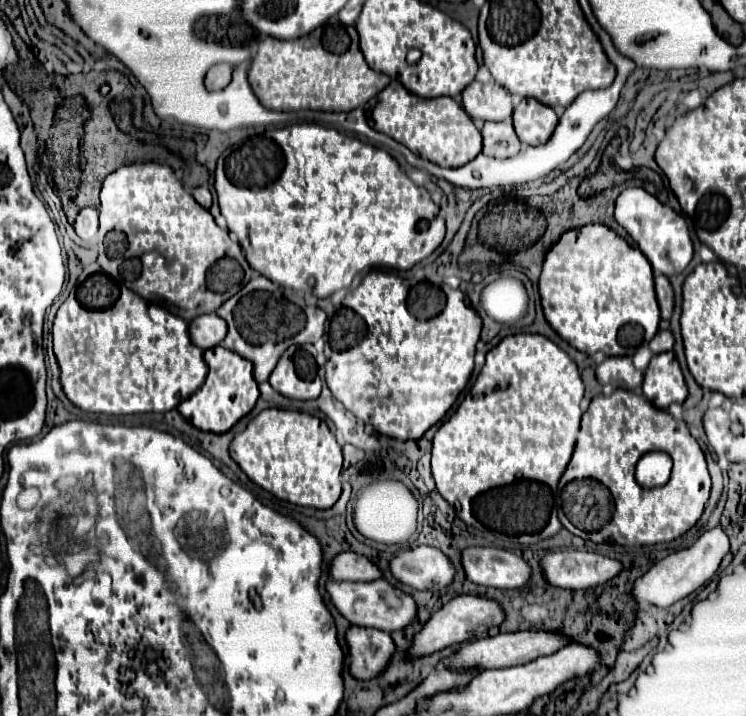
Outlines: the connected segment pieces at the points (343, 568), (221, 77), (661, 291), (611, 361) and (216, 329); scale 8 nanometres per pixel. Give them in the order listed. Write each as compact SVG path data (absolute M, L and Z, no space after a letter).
M344 551L330 561L328 575L334 581L374 581L380 577L380 569L364 555Z
M218 63L206 73L204 85L208 87L208 91L218 91L230 83L230 77L232 77L232 67L226 63Z
M658 275L654 283L656 283L656 299L658 299L658 305L660 305L662 319L668 321L670 315L672 315L672 307L674 307L674 293L672 293L672 285L670 285L668 277L664 277L664 275Z
M606 357L596 367L600 385L618 385L622 389L638 389L642 385L642 371L634 367L630 357Z
M216 313L200 315L190 321L188 331L190 331L190 339L192 339L192 343L196 343L196 347L200 347L200 349L216 347L222 343L222 339L226 335L226 321L220 319Z

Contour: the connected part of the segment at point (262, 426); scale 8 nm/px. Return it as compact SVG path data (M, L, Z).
M264 409L230 443L230 457L258 487L274 497L314 509L330 509L340 493L342 449L324 421L300 411Z

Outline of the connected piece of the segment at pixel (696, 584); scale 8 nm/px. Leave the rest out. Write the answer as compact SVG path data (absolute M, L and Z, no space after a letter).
M720 527L706 531L692 547L670 553L662 561L654 563L646 571L646 575L638 577L634 581L634 587L632 587L634 601L636 603L650 603L650 605L656 605L656 607L674 605L676 601L680 601L680 599L688 597L690 593L694 593L696 589L700 589L706 581L710 581L714 577L714 573L718 571L718 565L728 551L730 551L730 543L728 543L726 533Z

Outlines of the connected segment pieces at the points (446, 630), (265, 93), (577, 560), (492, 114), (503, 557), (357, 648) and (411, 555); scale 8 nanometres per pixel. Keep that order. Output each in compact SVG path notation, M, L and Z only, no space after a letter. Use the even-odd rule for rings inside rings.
M460 595L456 599L452 599L450 603L446 603L440 611L436 611L428 623L420 629L420 633L414 635L414 641L408 649L408 657L410 659L420 659L424 655L442 651L450 645L458 645L464 643L468 639L472 639L474 635L488 631L492 625L500 625L504 621L504 611L502 607L486 597L474 597L474 595Z
M326 23L314 29L314 33L292 41L264 37L248 69L248 81L254 95L266 109L314 109L340 113L368 103L390 83L390 77L376 73L366 65L354 29L340 23L328 27Z
M550 551L540 559L544 581L562 589L590 589L604 585L622 571L620 561L594 551Z
M472 81L462 91L462 107L472 119L482 121L504 121L512 115L510 95L496 81Z
M466 547L462 567L468 581L484 587L518 589L530 577L530 567L520 555L498 547Z
M352 625L346 631L348 671L354 679L368 681L384 671L392 653L394 641L386 631Z
M428 545L400 551L390 559L390 571L396 581L420 591L444 589L454 579L454 567L448 557Z

